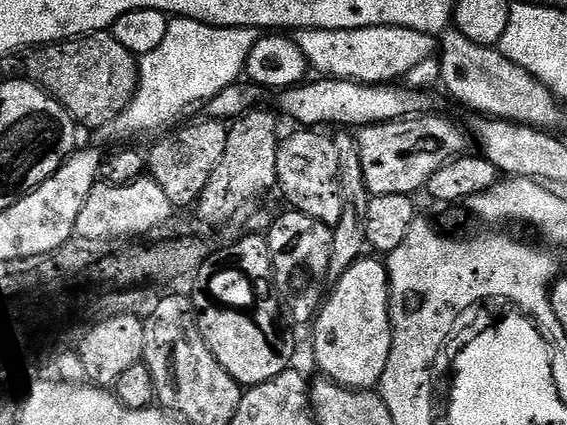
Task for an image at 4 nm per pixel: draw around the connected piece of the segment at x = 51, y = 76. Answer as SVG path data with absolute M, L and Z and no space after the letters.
M96 32L58 44L41 44L26 53L26 79L46 88L80 125L94 130L119 117L139 88L139 60L114 34Z

